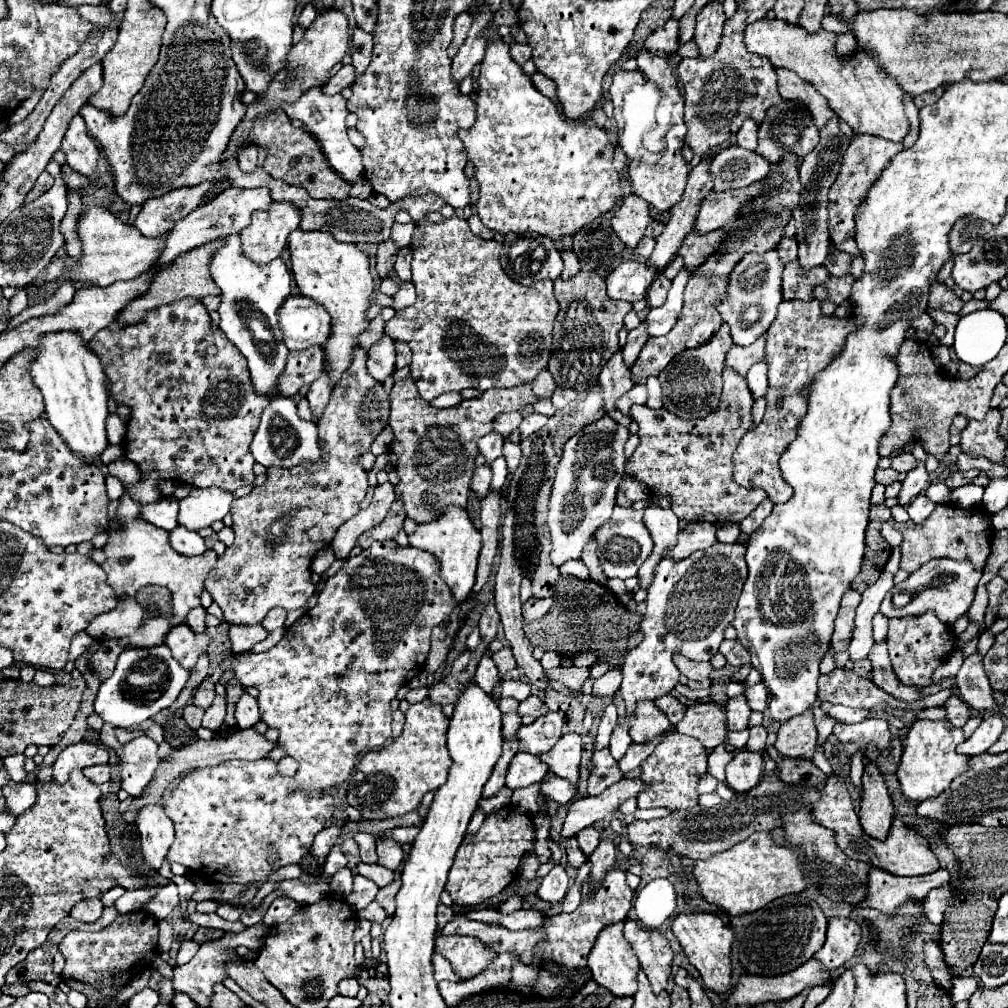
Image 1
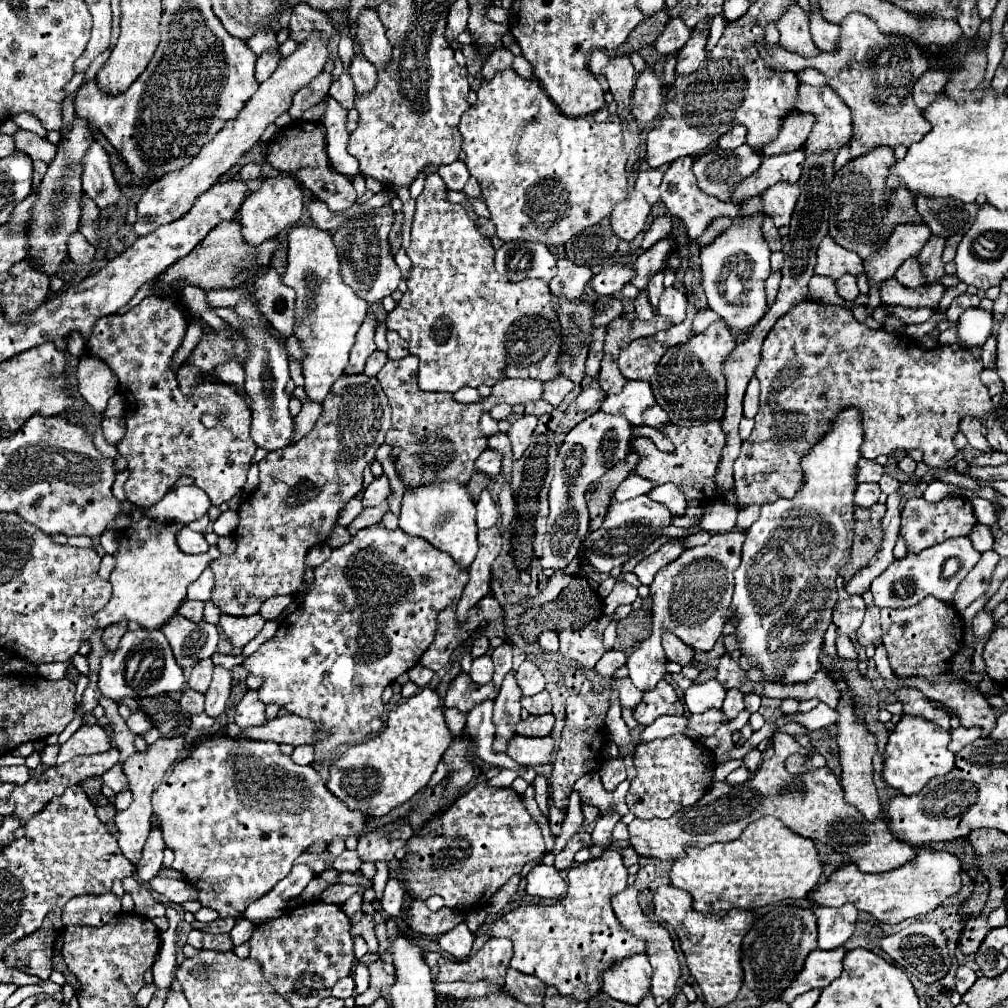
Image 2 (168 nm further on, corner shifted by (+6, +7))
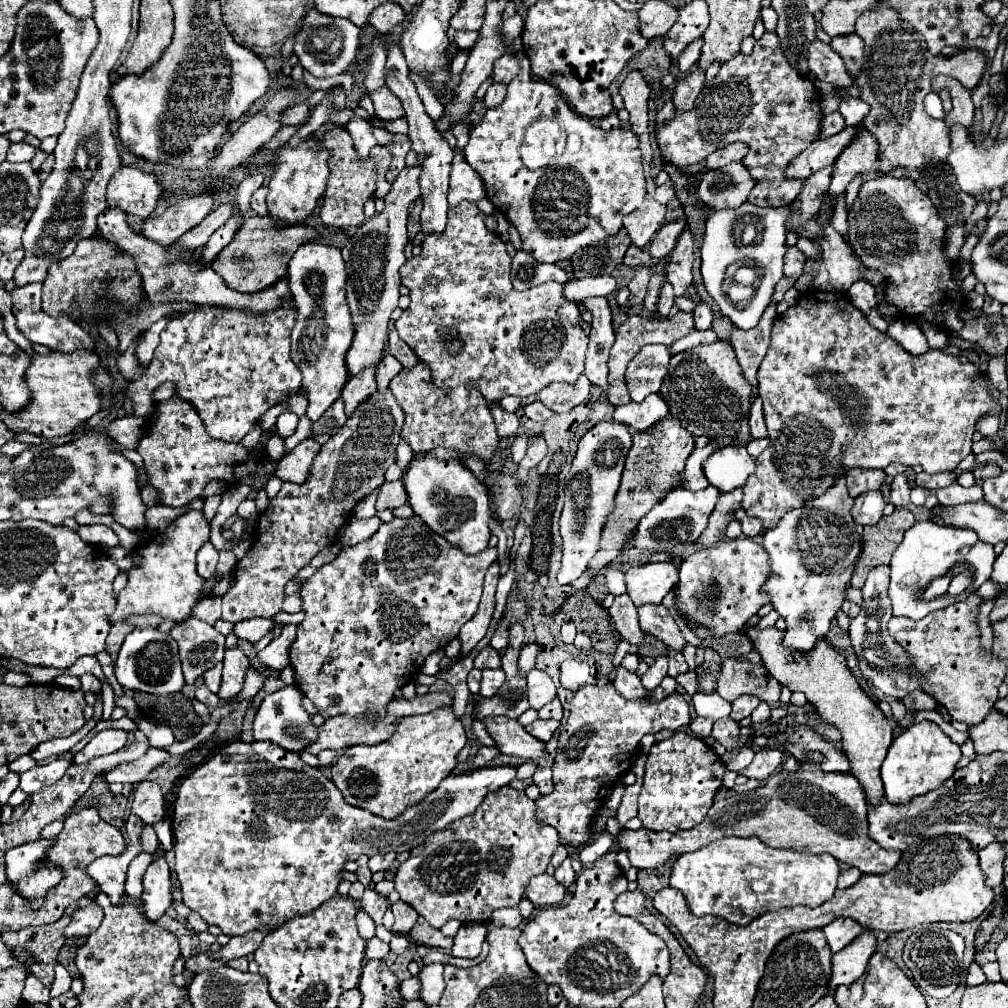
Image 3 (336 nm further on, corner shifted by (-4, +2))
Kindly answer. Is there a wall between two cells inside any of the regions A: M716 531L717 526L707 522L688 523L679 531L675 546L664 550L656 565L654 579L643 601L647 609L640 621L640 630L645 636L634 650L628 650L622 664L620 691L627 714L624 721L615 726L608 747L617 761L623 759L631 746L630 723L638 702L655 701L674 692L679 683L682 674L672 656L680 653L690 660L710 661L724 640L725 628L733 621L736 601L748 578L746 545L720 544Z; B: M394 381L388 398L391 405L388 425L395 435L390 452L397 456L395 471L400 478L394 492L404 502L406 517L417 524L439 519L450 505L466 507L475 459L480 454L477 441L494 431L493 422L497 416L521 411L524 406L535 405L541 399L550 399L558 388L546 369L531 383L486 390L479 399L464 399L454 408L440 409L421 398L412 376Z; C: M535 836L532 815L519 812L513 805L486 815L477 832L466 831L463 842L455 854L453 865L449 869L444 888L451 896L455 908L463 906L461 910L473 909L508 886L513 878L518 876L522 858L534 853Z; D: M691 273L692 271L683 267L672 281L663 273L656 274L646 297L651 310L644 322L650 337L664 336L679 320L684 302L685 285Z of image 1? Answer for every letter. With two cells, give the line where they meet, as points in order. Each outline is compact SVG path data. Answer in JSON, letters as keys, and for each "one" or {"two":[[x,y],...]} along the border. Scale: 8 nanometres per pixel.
{"A":{"two":[[716,543],[693,551],[680,560],[670,557],[662,558]]},"B":"one","C":"one","D":{"two":[[672,281],[664,302],[660,306],[651,308]]}}

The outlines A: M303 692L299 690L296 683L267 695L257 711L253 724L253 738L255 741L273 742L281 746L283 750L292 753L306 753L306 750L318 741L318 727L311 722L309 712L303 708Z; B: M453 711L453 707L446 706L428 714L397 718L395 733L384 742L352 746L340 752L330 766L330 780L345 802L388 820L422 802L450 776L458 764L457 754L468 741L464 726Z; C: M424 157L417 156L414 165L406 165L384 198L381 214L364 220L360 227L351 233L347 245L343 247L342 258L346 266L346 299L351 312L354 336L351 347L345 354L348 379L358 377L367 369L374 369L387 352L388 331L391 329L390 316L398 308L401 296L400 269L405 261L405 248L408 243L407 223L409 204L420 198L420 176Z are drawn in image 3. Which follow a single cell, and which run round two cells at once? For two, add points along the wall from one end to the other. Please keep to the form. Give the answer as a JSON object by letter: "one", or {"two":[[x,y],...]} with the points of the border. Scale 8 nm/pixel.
{"A":"one","B":"one","C":"one"}

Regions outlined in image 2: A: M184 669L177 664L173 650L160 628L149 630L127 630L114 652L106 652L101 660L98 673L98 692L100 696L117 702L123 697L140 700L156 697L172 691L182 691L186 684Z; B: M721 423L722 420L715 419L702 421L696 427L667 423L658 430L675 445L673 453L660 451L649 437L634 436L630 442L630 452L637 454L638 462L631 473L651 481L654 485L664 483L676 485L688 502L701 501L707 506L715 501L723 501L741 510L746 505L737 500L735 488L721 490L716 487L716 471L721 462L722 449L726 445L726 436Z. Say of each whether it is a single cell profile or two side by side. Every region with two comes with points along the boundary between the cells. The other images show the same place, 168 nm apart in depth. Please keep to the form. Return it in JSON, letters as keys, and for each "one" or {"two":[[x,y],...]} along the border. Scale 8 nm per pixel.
{"A":"one","B":"one"}

